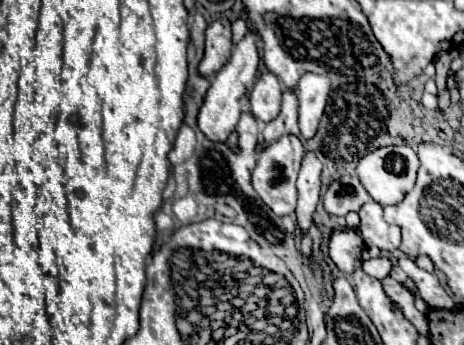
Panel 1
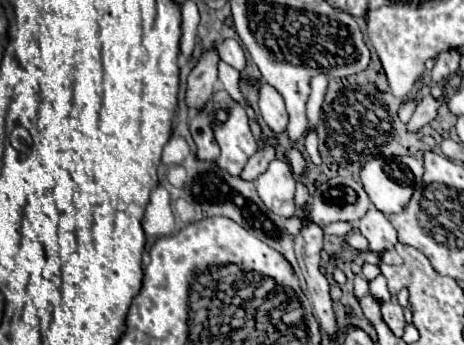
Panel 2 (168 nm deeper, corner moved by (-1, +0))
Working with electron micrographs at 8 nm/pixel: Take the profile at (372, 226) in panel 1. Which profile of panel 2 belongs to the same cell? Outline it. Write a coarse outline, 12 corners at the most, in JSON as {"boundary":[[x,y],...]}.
{"boundary":[[375,207],[359,221],[359,231],[377,253],[393,249],[395,227]]}

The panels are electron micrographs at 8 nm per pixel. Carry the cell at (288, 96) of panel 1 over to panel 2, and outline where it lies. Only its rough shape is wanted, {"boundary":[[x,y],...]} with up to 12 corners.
{"boundary":[[275,141],[247,161],[241,179],[255,181],[275,157]]}

